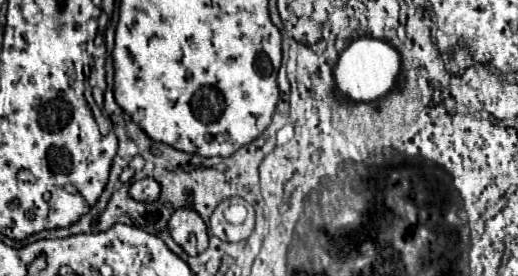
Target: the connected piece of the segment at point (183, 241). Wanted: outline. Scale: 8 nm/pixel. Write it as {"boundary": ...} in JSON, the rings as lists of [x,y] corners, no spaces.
{"boundary":[[[184,206],[173,213],[169,220],[169,232],[189,256],[207,248],[207,226],[191,206]]]}

